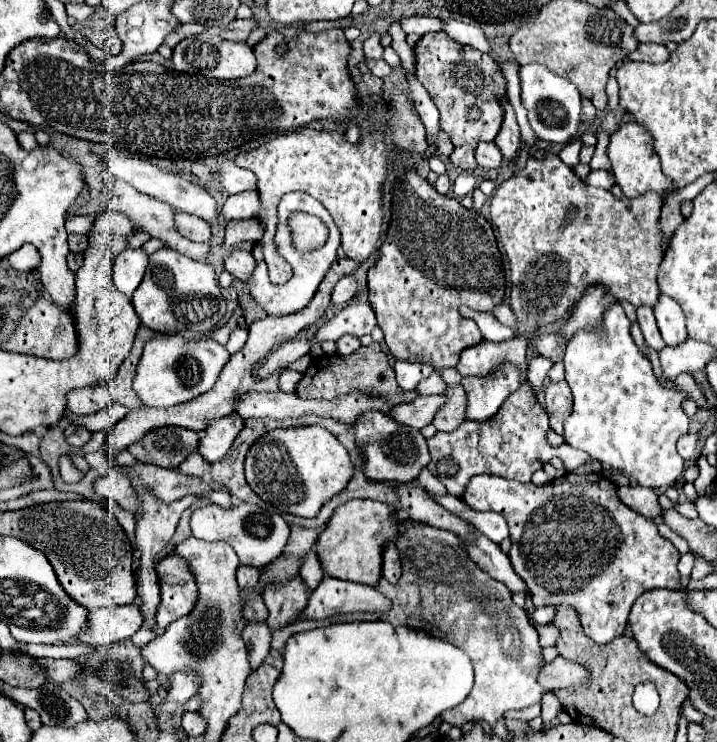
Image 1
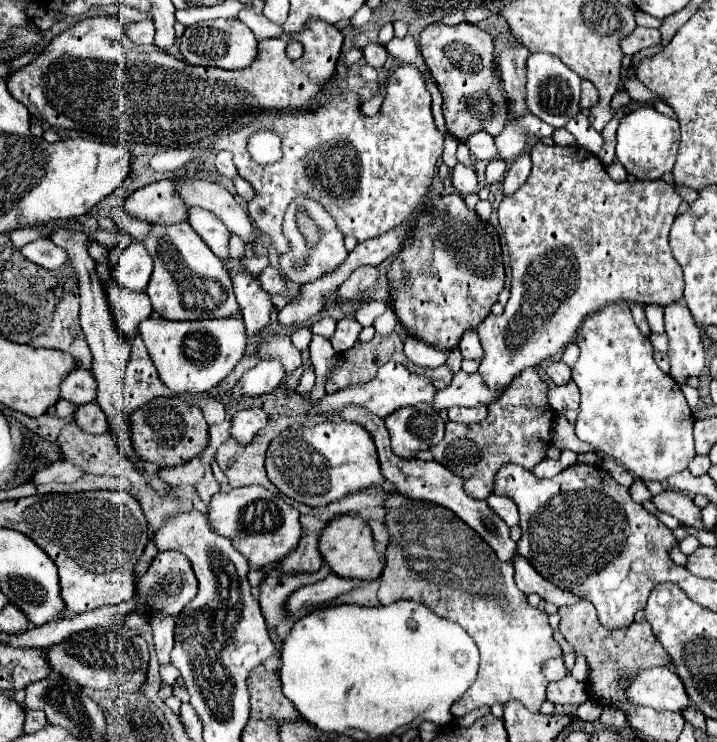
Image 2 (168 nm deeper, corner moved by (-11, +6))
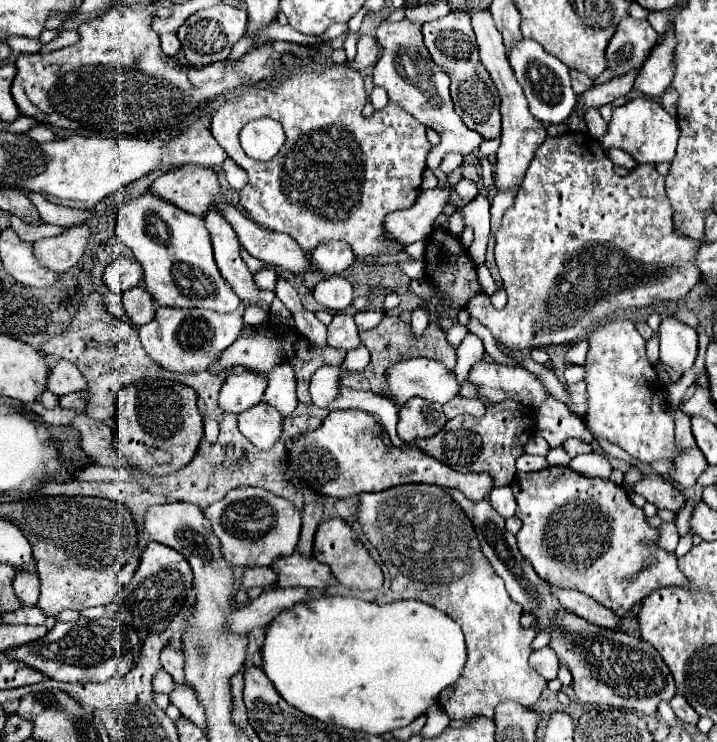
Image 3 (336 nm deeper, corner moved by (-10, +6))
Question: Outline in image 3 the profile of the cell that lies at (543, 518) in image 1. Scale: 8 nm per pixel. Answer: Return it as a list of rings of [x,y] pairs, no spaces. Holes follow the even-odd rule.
[[[548,466],[530,474],[518,472],[512,480],[512,488],[518,502],[516,516],[522,520],[522,528],[516,534],[518,548],[534,566],[536,574],[548,584],[584,592],[618,612],[618,616],[626,616],[634,604],[642,602],[656,588],[686,586],[686,576],[678,570],[676,556],[658,546],[658,530],[646,524],[644,512],[628,500],[622,486],[602,478],[578,476],[570,472],[570,468]],[[646,540],[654,542],[654,546],[644,546]]]

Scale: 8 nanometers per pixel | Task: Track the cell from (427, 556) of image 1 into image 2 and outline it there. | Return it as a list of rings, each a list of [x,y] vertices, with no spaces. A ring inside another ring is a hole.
[[[399,494],[387,496],[387,528],[391,532],[391,544],[385,554],[385,568],[381,572],[379,586],[379,602],[383,606],[399,602],[399,600],[415,600],[431,608],[437,616],[451,620],[467,630],[467,634],[475,640],[481,654],[479,676],[475,684],[451,706],[453,716],[465,716],[467,712],[493,706],[495,702],[507,704],[509,700],[521,702],[529,712],[539,712],[545,702],[547,678],[541,674],[541,664],[549,658],[561,656],[559,644],[553,640],[553,630],[547,622],[547,614],[531,608],[527,604],[527,596],[517,588],[513,580],[513,568],[507,562],[501,562],[491,546],[481,540],[475,530],[471,530],[463,520],[459,520],[451,510],[441,508],[431,502],[407,500]]]

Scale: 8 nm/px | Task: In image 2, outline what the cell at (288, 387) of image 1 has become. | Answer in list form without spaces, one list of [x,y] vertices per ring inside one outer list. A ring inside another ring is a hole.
[[[267,334],[265,343],[259,346],[258,357],[260,360],[279,358],[287,374],[293,374],[303,364],[301,352],[293,346],[290,336],[283,334]]]

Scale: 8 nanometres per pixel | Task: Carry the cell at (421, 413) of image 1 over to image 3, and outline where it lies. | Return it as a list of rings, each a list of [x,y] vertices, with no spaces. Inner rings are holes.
[[[478,362],[472,366],[468,380],[474,382],[480,394],[490,398],[494,404],[502,400],[516,400],[536,408],[550,396],[544,382],[526,368]]]

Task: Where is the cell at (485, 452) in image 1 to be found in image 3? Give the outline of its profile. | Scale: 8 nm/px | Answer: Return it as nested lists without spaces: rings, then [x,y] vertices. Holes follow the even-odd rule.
[[[514,400],[494,404],[486,408],[482,418],[474,416],[456,416],[434,434],[432,438],[416,438],[414,444],[426,454],[438,458],[460,472],[490,472],[496,480],[496,486],[510,484],[516,474],[516,460],[524,454],[524,444],[528,442],[534,426],[532,410]]]

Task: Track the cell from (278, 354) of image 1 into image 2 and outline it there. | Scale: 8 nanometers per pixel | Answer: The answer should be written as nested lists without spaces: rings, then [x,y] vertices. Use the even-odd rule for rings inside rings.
[[[277,358],[261,360],[255,368],[247,370],[239,382],[239,392],[243,398],[255,398],[275,390],[285,378],[285,368]]]

